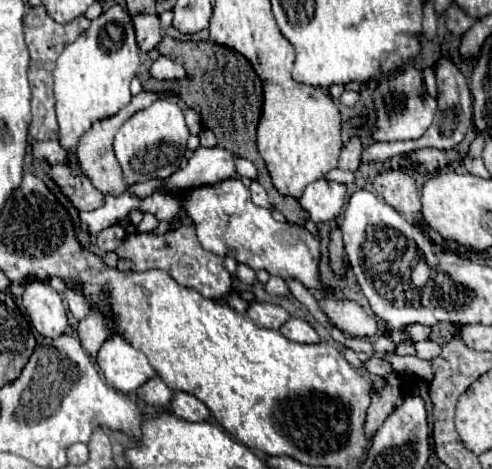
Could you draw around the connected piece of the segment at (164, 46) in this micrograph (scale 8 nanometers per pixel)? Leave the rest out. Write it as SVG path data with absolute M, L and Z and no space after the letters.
M162 37L162 41L158 43L158 51L174 61L182 61L186 73L188 73L188 95L182 97L182 101L190 107L200 109L204 127L210 129L218 141L220 147L228 149L228 151L236 151L236 155L250 159L256 169L258 169L258 183L262 183L264 187L268 187L268 195L270 195L270 203L286 217L288 223L292 225L306 225L308 219L308 211L304 211L294 197L282 197L274 185L270 185L270 175L266 171L266 165L256 149L256 127L260 121L260 113L262 113L262 81L256 75L256 71L252 69L252 65L248 63L248 59L244 59L240 53L236 53L234 49L216 45L212 41L176 41L172 37Z

